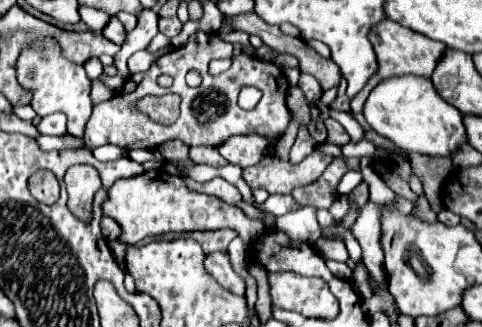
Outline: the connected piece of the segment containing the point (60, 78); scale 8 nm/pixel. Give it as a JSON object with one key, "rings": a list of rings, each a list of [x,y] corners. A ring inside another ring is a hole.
{"rings":[[[40,39],[34,45],[26,47],[16,61],[16,79],[24,89],[32,93],[32,107],[36,107],[38,115],[62,111],[68,117],[70,131],[84,131],[92,115],[90,79],[84,67],[66,59],[60,49],[62,47],[52,39],[46,39],[46,41]],[[30,75],[34,75],[34,79]]]}

